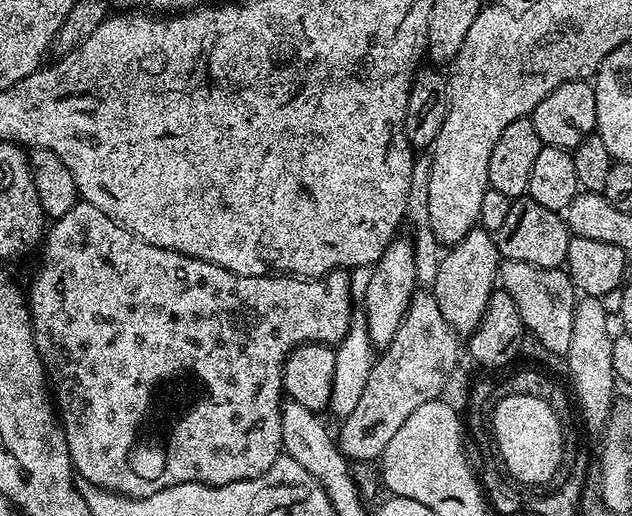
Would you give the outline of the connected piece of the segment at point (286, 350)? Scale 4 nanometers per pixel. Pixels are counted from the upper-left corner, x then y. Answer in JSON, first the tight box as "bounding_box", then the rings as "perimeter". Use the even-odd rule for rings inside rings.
{"bounding_box":[26,201,354,499],"perimeter":[[[83,201],[76,202],[70,213],[62,213],[62,217],[47,228],[43,251],[44,260],[32,279],[32,288],[26,291],[26,302],[32,315],[36,352],[44,363],[60,426],[64,428],[66,445],[70,449],[72,466],[85,484],[117,495],[129,495],[132,499],[150,497],[179,483],[207,483],[210,487],[223,489],[234,481],[246,481],[266,473],[266,469],[270,469],[270,465],[274,465],[274,461],[282,455],[280,409],[284,395],[284,362],[291,351],[304,343],[339,345],[354,318],[352,283],[348,280],[347,270],[330,271],[319,279],[289,277],[284,273],[230,273],[213,263],[150,245],[131,235],[125,227],[110,221],[102,209],[94,209],[94,205]]]}

